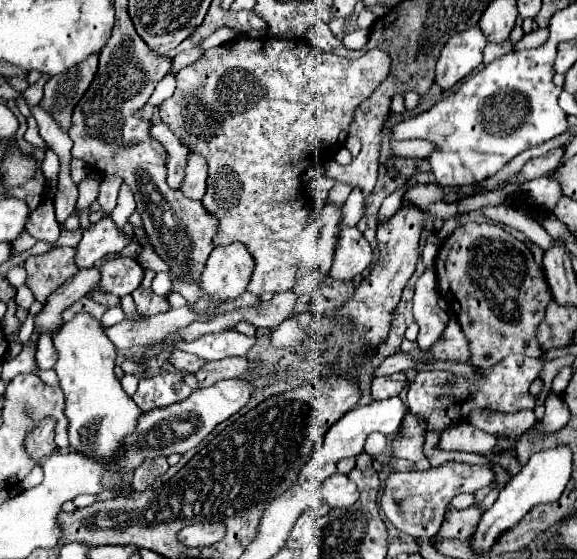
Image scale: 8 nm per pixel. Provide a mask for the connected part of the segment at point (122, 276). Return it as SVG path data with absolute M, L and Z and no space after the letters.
M123 256L105 260L99 266L99 270L103 276L99 288L117 296L131 294L135 288L139 288L145 272L145 268L135 258L123 258Z

